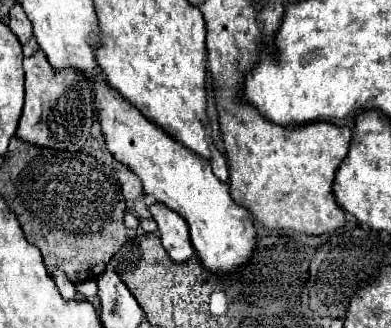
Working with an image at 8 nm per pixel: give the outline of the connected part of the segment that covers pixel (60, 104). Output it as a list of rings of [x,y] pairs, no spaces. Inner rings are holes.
[[[42,51],[24,59],[24,71],[26,71],[26,103],[18,123],[16,137],[38,147],[48,147],[58,151],[80,151],[86,139],[90,137],[90,127],[94,121],[92,113],[94,97],[90,81],[72,69],[64,73],[52,71]]]

